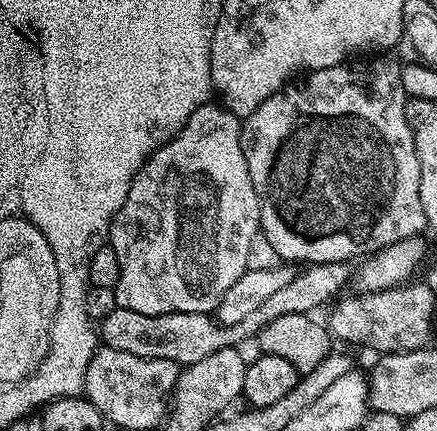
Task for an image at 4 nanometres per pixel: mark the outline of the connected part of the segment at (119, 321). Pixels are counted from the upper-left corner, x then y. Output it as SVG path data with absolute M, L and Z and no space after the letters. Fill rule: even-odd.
M323 262L322 264L311 264L302 267L302 272L298 271L287 286L275 290L275 294L270 294L252 314L247 314L243 322L234 324L223 324L218 322L212 315L203 312L172 312L171 314L139 314L135 310L126 308L116 308L111 314L107 314L105 320L100 321L99 336L104 347L123 350L127 354L135 354L143 358L163 358L175 362L179 366L188 366L195 362L203 362L207 354L215 354L215 350L241 346L244 340L252 341L258 332L267 326L267 322L275 322L275 318L283 318L283 314L313 314L316 308L321 308L332 296L338 297L341 287L349 278L350 265L346 262Z

